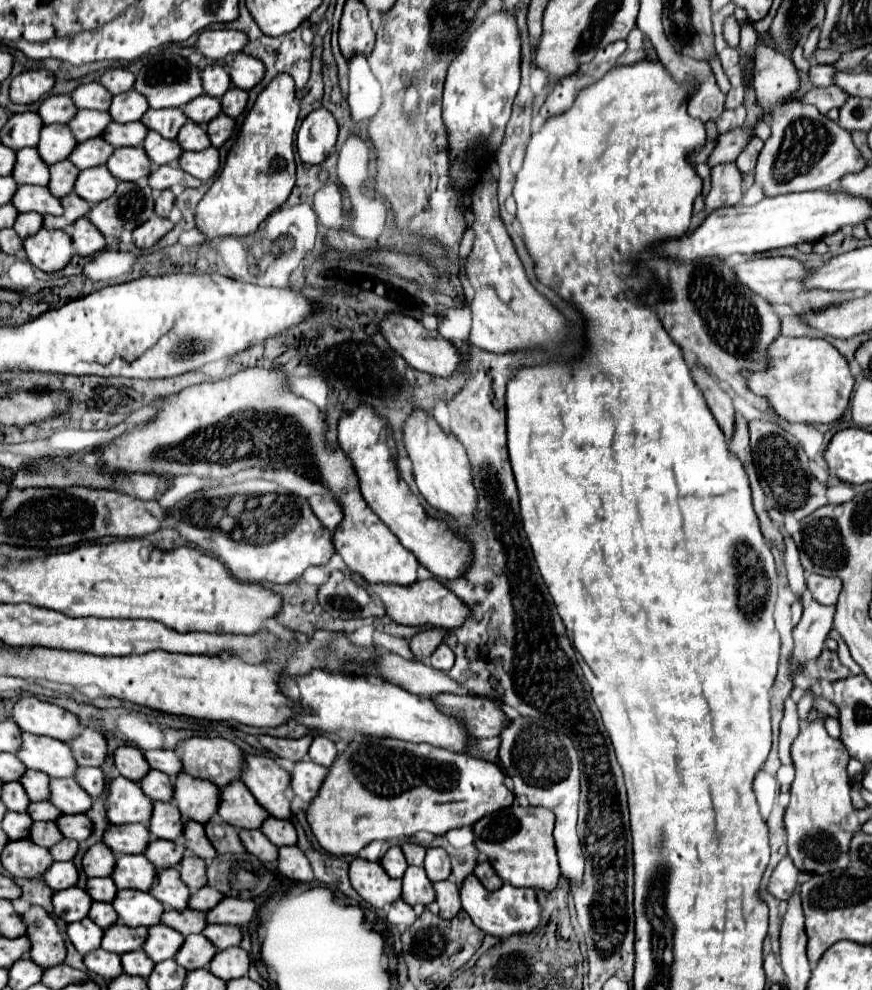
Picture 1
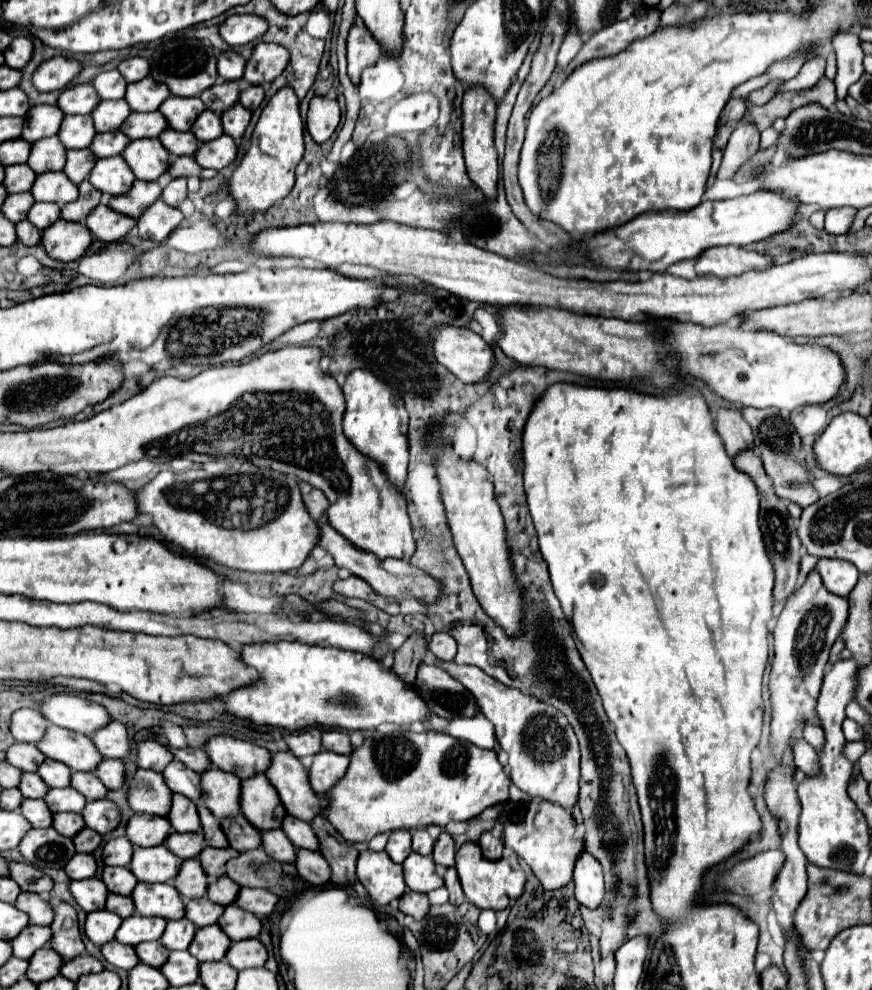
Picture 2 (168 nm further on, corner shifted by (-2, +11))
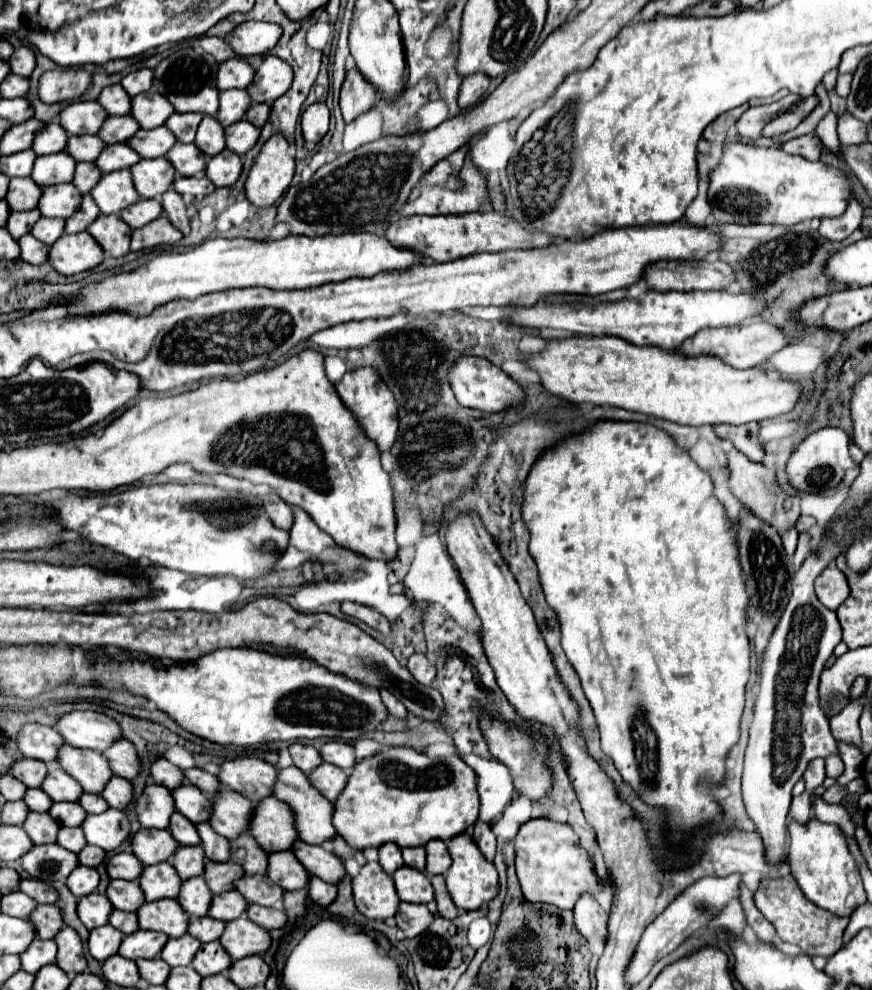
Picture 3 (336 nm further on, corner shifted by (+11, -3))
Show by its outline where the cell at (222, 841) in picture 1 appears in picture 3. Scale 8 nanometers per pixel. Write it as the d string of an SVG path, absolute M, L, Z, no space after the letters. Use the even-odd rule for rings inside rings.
M241 834L231 840L231 860L245 868L245 874L265 874L267 870L267 854L249 838L249 834Z

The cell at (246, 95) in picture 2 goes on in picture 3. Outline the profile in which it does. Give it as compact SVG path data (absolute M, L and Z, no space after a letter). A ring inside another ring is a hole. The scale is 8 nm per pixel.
M253 104L249 110L247 110L247 120L251 122L251 124L255 124L255 126L265 126L265 122L267 122L267 118L269 118L269 114L271 114L271 106L269 104Z

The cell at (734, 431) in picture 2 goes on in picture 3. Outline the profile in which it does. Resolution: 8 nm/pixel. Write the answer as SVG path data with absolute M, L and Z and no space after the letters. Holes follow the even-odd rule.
M729 454L729 470L731 470L729 490L741 502L741 506L743 506L743 510L747 514L753 514L753 516L761 518L763 522L769 522L769 526L779 530L779 534L795 526L795 522L801 516L799 502L797 502L797 498L787 496L783 490L779 490L779 488L775 488L771 484L775 480L775 472L771 472L765 464L757 464L757 462L745 458L745 454ZM787 498L791 498L791 506L793 508L785 508L785 500Z

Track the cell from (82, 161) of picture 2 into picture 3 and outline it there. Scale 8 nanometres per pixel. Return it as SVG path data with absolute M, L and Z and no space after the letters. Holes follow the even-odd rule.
M79 162L77 164L77 170L75 170L75 178L73 178L73 184L77 186L79 192L87 194L89 190L93 190L93 186L97 186L97 182L101 180L103 172L97 170L97 166L91 162Z

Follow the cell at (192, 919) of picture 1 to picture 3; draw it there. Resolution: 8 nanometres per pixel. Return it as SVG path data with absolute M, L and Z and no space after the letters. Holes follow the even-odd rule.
M193 918L191 924L189 924L189 934L199 938L201 942L213 942L213 940L219 940L219 936L223 934L225 930L225 922L221 920L215 920L215 918Z

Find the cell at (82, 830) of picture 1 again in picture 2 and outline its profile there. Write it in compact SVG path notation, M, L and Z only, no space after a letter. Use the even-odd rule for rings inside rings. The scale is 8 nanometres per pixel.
M102 798L102 800L90 800L86 808L80 812L84 818L84 824L98 834L106 834L114 830L120 822L120 812L114 802Z

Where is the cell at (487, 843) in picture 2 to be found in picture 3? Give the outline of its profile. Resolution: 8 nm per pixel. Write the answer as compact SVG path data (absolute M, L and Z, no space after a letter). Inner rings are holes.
M477 820L473 828L473 840L479 846L479 850L485 854L487 860L493 860L495 856L495 834L491 832L491 824Z

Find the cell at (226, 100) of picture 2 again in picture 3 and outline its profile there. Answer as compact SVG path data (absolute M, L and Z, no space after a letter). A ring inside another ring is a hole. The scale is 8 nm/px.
M225 90L221 92L221 104L215 118L227 128L245 118L245 110L251 106L247 90Z

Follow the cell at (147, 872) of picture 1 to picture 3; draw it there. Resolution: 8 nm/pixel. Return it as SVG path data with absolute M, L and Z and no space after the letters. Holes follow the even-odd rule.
M169 862L145 866L139 878L139 884L143 888L147 902L155 902L161 898L177 898L181 890L181 878Z

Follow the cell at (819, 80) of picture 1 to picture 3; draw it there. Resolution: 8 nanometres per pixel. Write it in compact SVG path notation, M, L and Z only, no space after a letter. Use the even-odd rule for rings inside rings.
M789 94L773 104L767 104L767 106L751 106L739 120L737 120L737 134L741 138L759 138L761 136L761 130L767 122L771 122L779 112L785 112L789 110L795 102L799 100L797 94Z

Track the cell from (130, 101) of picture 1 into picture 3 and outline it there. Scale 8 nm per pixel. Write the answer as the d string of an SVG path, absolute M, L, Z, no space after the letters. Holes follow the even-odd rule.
M145 92L133 98L131 116L141 124L143 130L163 126L171 114L173 114L173 104L163 94Z

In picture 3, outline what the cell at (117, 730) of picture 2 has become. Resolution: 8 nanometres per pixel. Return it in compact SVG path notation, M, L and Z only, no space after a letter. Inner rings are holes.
M117 740L109 750L103 752L109 758L113 774L133 780L141 772L141 756L129 740Z

